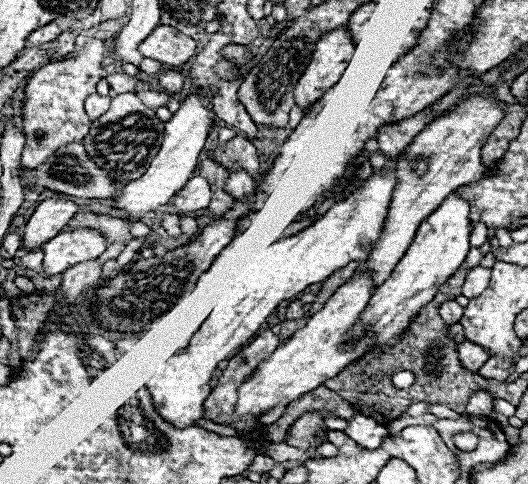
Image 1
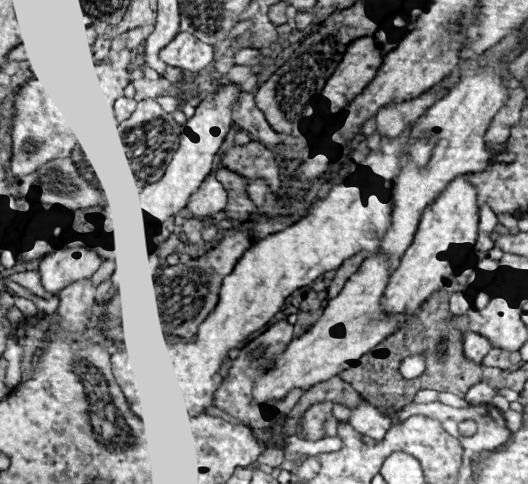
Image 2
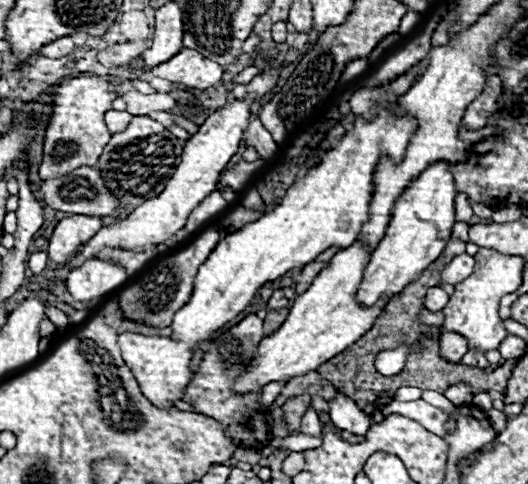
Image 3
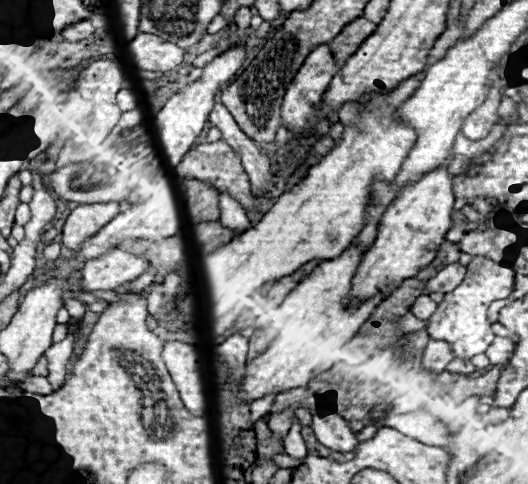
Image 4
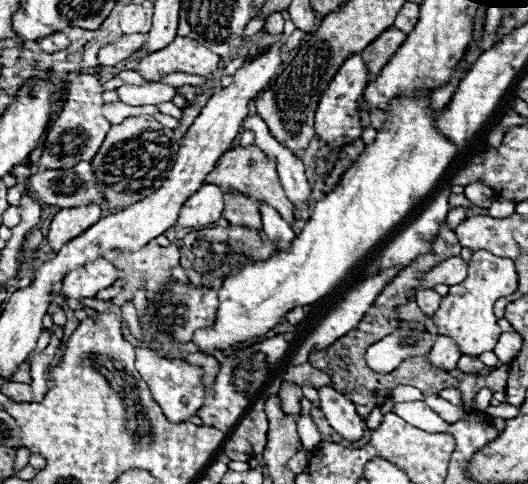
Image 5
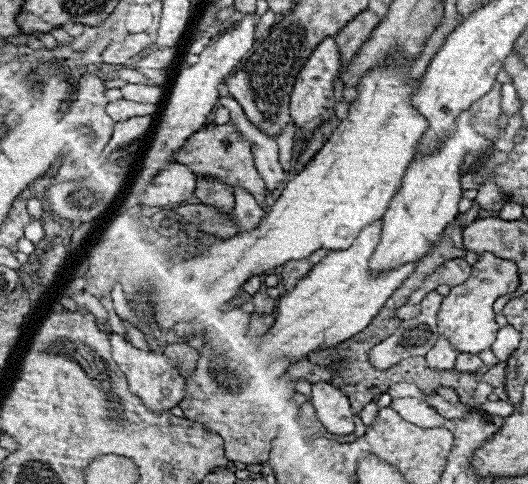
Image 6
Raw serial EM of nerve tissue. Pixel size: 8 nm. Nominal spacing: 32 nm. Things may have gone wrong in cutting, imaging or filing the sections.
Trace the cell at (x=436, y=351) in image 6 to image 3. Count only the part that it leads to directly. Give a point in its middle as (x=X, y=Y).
(x=453, y=348)

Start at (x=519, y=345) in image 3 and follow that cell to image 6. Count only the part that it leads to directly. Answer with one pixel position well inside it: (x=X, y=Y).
(x=509, y=339)

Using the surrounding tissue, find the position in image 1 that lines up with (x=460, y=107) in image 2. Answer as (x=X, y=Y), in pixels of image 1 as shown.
(x=460, y=122)

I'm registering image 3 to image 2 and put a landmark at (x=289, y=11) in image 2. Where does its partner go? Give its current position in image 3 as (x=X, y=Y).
(x=288, y=29)

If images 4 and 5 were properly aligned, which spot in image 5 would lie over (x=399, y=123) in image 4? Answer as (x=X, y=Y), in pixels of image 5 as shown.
(x=433, y=136)

